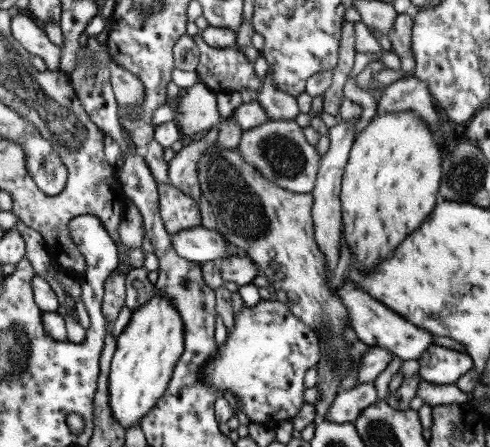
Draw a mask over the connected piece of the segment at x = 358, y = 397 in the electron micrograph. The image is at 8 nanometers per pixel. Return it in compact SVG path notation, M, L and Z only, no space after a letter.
M372 382L356 383L352 389L339 389L329 411L327 411L327 415L322 420L335 422L335 424L354 423L364 408L376 401L378 401L377 392Z

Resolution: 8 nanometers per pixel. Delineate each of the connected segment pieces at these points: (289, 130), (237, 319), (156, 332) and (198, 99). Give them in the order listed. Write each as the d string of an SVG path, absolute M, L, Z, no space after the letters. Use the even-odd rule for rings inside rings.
M267 120L263 124L242 131L238 149L243 160L279 188L292 193L307 194L312 191L318 160L317 151L305 139L302 128L293 120Z
M263 299L254 306L243 304L241 310L233 315L233 326L228 330L225 342L216 348L212 360L204 366L204 378L217 386L219 395L222 395L221 390L229 390L234 394L250 424L265 425L269 429L277 430L280 423L293 419L299 412L299 407L305 404L302 395L306 387L303 377L308 368L316 366L319 357L317 334L304 322L295 318L282 302Z
M155 286L152 289L152 295L140 307L131 312L127 324L115 337L115 350L110 360L107 404L111 410L111 418L115 420L115 424L121 425L123 430L129 430L131 426L140 424L141 418L153 408L153 404L164 393L173 367L184 349L184 330L177 309L173 306L170 298L164 297L155 289Z
M201 82L182 90L174 100L165 103L169 104L172 121L181 130L185 142L195 133L207 132L222 119L216 109L215 95Z

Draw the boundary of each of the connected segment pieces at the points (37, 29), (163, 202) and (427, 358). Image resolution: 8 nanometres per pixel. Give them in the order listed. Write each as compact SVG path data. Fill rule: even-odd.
M19 11L10 18L10 31L12 37L32 57L38 57L45 63L47 71L59 71L60 46L47 39L42 26L26 11Z
M158 184L158 212L168 235L201 225L198 203L174 186Z
M431 343L418 358L421 380L436 385L453 384L459 376L474 368L467 353Z

